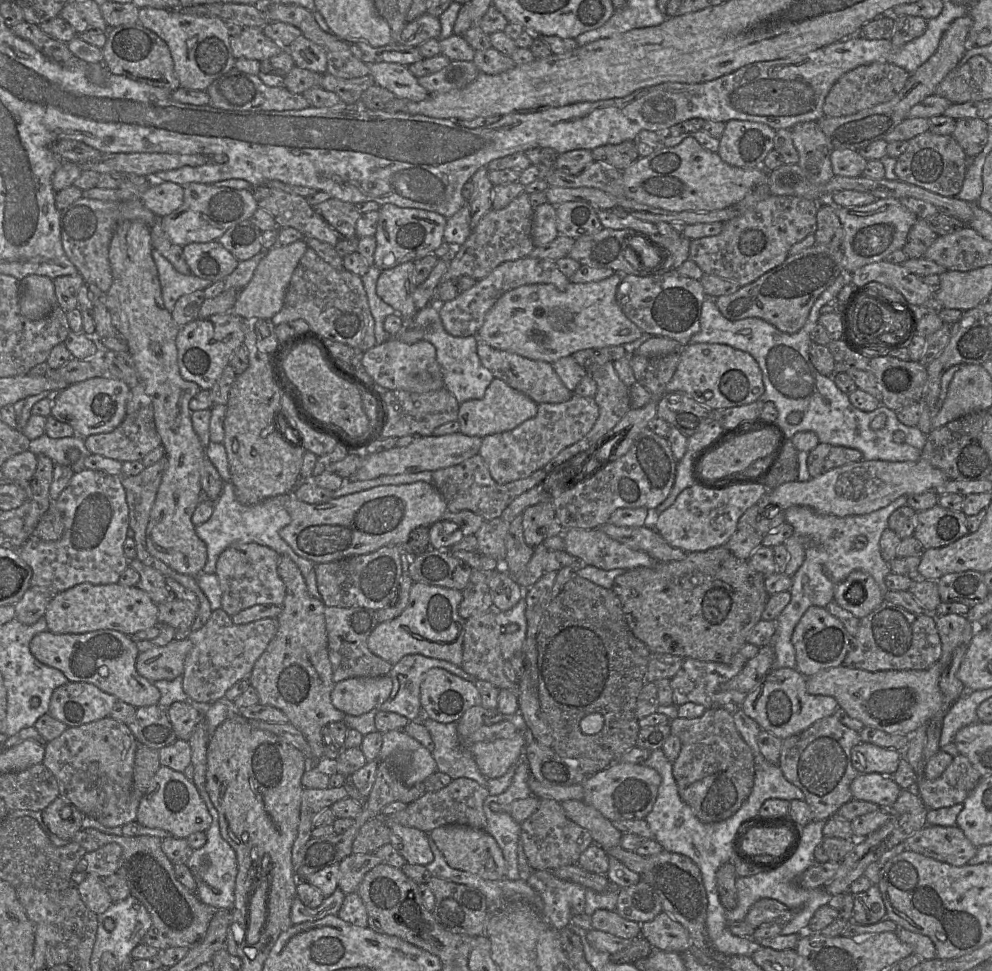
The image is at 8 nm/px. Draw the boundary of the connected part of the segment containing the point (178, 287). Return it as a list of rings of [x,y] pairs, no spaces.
[[[153,249],[152,256],[157,266],[164,306],[169,312],[173,311],[176,301],[181,296],[204,290],[213,283],[193,274],[184,275],[178,272],[156,249]]]

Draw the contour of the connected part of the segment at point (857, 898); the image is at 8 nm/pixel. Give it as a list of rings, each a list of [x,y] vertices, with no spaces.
[[[877,885],[867,891],[853,895],[853,916],[851,921],[861,925],[870,925],[886,918],[886,908]]]

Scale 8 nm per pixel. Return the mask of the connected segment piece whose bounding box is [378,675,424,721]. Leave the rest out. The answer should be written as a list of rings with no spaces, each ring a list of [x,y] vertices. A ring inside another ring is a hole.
[[[399,675],[396,685],[399,686],[396,696],[388,698],[378,709],[386,712],[395,712],[405,716],[410,721],[420,720],[421,718],[421,702],[420,702],[420,686],[424,677],[419,679],[418,684],[414,684],[413,689],[410,688],[409,681],[403,675]]]

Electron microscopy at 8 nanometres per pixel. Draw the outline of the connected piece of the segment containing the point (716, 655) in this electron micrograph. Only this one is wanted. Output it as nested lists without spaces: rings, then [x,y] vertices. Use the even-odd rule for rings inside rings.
[[[726,546],[712,548],[706,551],[687,553],[682,559],[671,562],[658,562],[652,567],[638,567],[627,570],[614,580],[612,591],[621,601],[628,625],[636,638],[642,641],[651,653],[662,653],[693,658],[702,661],[727,662],[747,643],[747,636],[752,628],[762,619],[769,594],[765,589],[766,576],[750,567],[747,560],[736,557]]]

